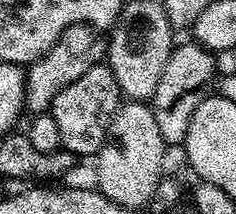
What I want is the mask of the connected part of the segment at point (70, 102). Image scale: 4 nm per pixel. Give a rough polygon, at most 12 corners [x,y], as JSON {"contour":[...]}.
{"contour":[[93,65],[51,100],[62,151],[101,150],[121,93]]}

